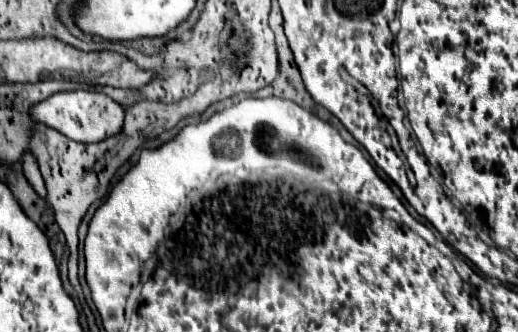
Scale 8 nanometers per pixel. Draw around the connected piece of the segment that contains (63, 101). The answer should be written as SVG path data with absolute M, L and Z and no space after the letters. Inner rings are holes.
M73 90L73 92L53 94L51 98L39 102L31 110L31 118L35 122L49 124L51 128L59 130L67 138L71 136L77 142L101 142L109 136L115 136L121 130L121 126L123 126L123 108L115 100L111 100L107 94Z

